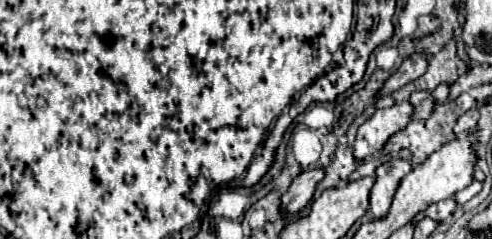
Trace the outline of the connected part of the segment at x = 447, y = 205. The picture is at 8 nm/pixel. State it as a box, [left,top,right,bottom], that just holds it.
[425,199,459,221]

